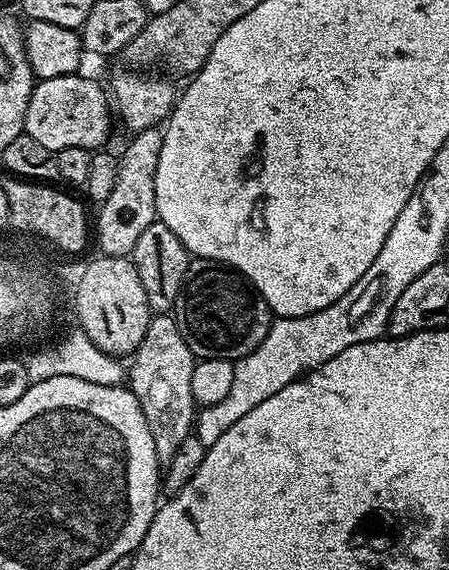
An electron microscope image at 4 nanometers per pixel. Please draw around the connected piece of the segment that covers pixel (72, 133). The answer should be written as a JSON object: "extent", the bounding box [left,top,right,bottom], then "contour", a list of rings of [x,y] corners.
{"extent":[23,73,113,152],"contour":[[[82,73],[69,76],[53,76],[34,83],[29,96],[28,110],[25,112],[23,129],[27,135],[37,140],[49,151],[61,148],[85,148],[92,152],[111,134],[113,106],[109,94],[91,78],[83,78]]]}

